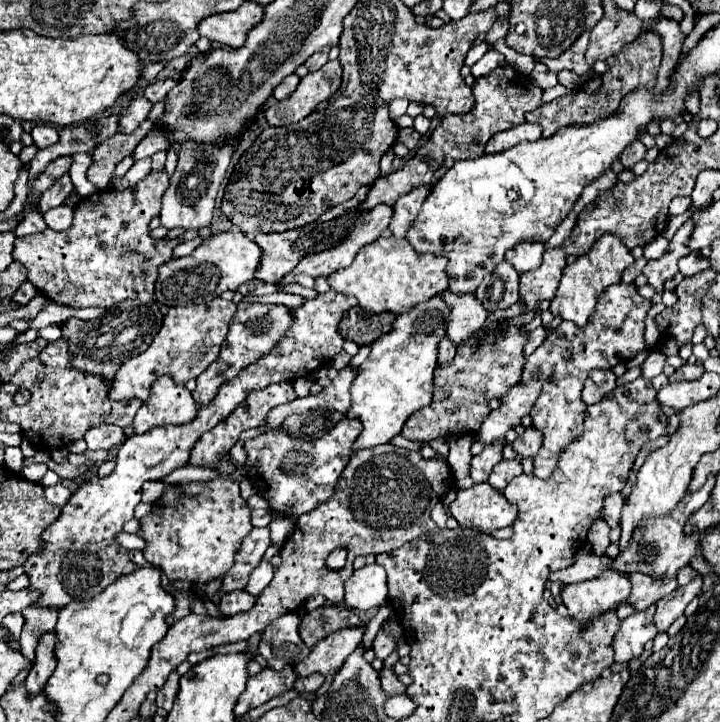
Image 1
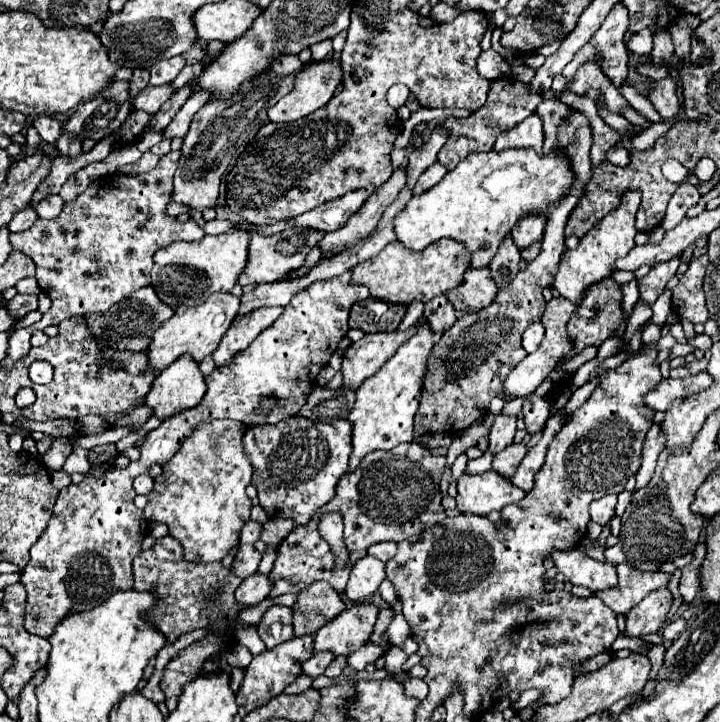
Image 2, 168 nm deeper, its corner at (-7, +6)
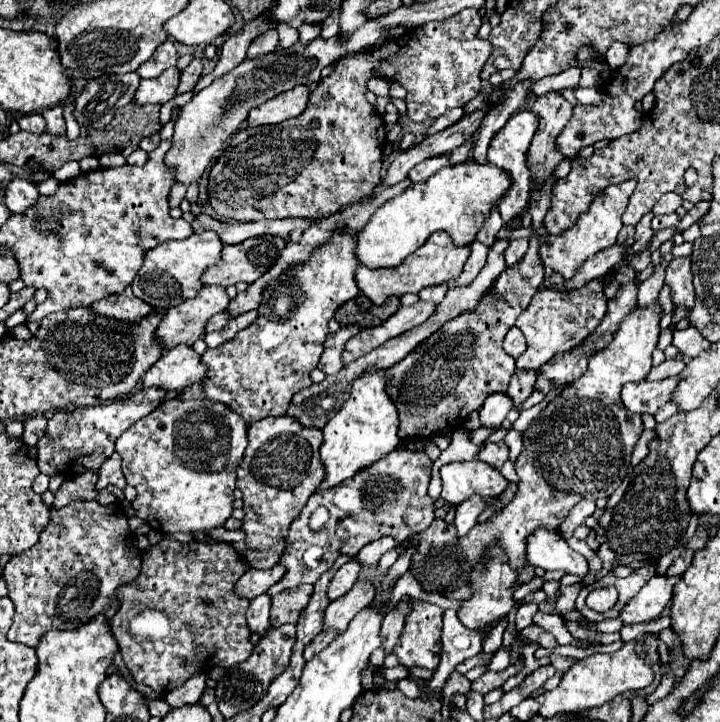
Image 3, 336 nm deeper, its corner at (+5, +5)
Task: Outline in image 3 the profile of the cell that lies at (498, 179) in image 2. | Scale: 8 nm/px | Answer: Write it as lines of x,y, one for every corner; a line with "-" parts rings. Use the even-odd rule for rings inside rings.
474,160
448,166
438,170
426,182
412,184
400,196
388,200
372,218
368,226
356,236
356,258
358,264
366,268
396,268
406,256
416,252
430,234
444,230
450,234
452,242
458,246
468,246
476,240
478,230
482,228
490,208
500,202
500,198
510,188
510,176
492,166
480,166

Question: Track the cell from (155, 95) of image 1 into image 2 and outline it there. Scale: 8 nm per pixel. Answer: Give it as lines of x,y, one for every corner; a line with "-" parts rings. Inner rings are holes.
182,55
172,57
168,61
158,61
156,65
150,67
150,85
168,85
168,83
172,83
180,75
184,65
186,65
186,61
184,61

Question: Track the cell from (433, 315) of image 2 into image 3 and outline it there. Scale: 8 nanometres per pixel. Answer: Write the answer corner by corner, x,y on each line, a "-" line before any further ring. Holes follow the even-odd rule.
426,286
424,290
420,290
420,298
422,300
434,300
436,304
444,298
448,286

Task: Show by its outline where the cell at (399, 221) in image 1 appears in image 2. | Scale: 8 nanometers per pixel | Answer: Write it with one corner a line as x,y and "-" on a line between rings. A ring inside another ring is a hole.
440,163
430,165
430,167
420,175
420,179
418,179
416,187
414,187
414,195
422,195
424,191
432,189
436,183
440,183
440,181
442,181
442,177
444,177
444,175
446,175
446,169
444,169

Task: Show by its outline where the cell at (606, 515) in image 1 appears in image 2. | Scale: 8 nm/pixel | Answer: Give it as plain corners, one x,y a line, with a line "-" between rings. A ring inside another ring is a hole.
608,495
598,501
592,501
590,503
590,519
598,525
606,525
614,517
614,509
616,509
616,495

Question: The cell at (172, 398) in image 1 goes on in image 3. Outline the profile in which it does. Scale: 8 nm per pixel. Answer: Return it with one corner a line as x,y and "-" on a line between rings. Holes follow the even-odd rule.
176,346
176,350
166,350
160,360
144,374
144,388
160,386
168,392
182,390
200,382
206,374
206,366
200,354
192,346

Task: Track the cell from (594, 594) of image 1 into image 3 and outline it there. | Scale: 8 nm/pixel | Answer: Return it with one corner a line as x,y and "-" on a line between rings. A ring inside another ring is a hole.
536,528
528,534
526,542
528,564
540,566
544,570
566,570
570,574
588,574
588,560
574,552
560,534

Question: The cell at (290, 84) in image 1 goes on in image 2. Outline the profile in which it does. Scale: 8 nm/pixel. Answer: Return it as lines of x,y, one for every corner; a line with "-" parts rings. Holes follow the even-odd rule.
290,55
290,57
280,57
278,61
274,61
272,71
280,77
286,77
286,73
298,73
302,69
302,61
298,59
298,55

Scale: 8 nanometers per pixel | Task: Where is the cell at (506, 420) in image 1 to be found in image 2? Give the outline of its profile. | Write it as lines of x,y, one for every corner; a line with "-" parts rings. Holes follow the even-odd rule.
554,297
552,301
548,301
546,303
546,311
544,311
544,315
542,315
542,323
544,323
544,327
546,327
546,335
544,335
544,341
540,343
540,347
538,347
538,351
536,353
532,353
532,355
528,355
524,361
520,361
518,365
516,365
516,369
506,377
506,381
504,381
504,393
506,395
512,395
512,397
528,397
528,395
532,395
534,391
536,391
536,387
552,373
552,369
556,369
556,365
558,365
558,361
570,351
570,341
568,341
568,337
566,337
566,323
568,323
568,319
570,319
570,315
572,315
572,311
576,309
576,305
572,305
568,299
564,299
564,297

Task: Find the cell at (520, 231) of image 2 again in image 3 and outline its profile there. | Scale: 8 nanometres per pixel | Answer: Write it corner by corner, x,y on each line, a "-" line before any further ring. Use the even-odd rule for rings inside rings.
524,110
524,112
516,112
510,116
510,120
506,122
506,126
492,138
490,148
488,148
488,162
492,166
498,166
500,170
504,170
506,174
510,174
512,178
512,190
508,190
508,194
504,198
500,198
500,214
504,218
506,224
512,222
512,218
516,218
518,214
524,212
524,208
528,206
528,194
530,194
530,170
526,166
526,152
530,146
530,140
534,136
538,128
538,116
532,110

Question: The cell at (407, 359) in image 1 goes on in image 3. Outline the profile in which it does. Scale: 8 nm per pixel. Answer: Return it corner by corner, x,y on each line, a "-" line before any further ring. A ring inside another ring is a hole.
384,372
364,374
352,384
352,396
346,400
342,410
324,426
324,442
320,446
320,462
324,464
326,476
318,490
334,488
340,482
352,478
364,466
378,462
384,454
398,448
398,414
396,408
386,394
386,378

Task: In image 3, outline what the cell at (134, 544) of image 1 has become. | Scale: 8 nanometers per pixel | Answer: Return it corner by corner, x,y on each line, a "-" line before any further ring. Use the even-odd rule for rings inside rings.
162,540
142,554
142,572
136,580
118,588
120,610
110,620
112,634
124,656
134,682
154,690
170,692
180,688
190,676
204,672
210,666
230,668
252,654
250,628
246,624
248,600
236,596
234,584
250,566
242,560
232,544
224,542
190,542

